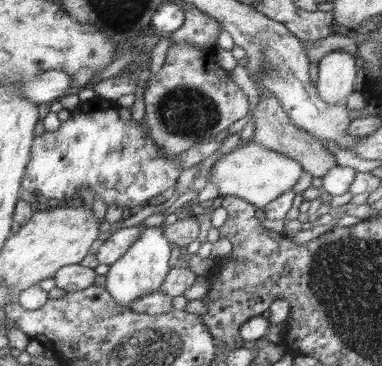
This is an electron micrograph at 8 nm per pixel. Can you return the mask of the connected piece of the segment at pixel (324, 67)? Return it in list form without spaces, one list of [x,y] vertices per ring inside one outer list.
[[[332,51],[320,59],[315,84],[324,102],[336,104],[354,91],[356,58],[357,55]]]

